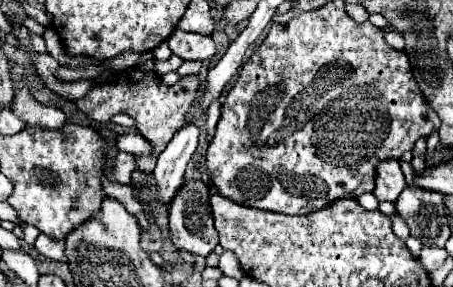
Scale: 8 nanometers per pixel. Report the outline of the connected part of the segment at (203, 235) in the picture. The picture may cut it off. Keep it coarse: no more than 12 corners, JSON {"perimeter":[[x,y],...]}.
{"perimeter":[[186,181],[170,201],[170,237],[206,257],[218,245],[210,185]]}

